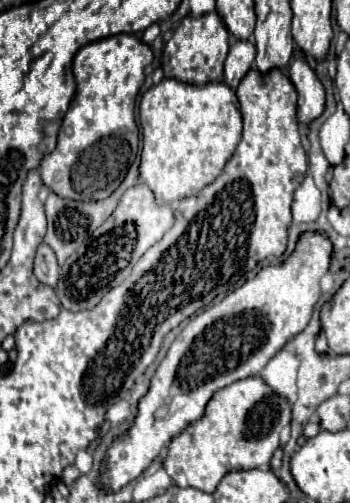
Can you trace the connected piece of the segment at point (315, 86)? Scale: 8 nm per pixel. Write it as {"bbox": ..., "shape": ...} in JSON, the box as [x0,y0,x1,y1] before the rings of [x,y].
{"bbox":[288,49,324,125],"shape":[[[294,49],[294,61],[288,67],[288,77],[298,91],[298,119],[308,125],[324,111],[324,87],[300,49]]]}

